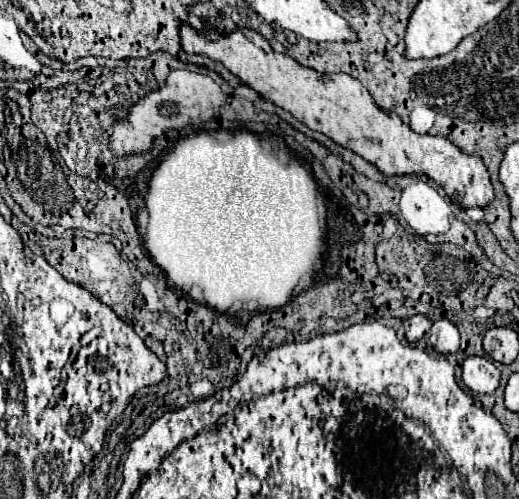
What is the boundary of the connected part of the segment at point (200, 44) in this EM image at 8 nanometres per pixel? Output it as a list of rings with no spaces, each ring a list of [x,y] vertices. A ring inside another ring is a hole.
[[[182,24],[180,40],[182,48],[188,54],[204,54],[216,62],[222,62],[232,74],[236,74],[242,80],[242,84],[250,86],[262,98],[290,112],[310,130],[322,132],[336,144],[362,156],[366,162],[374,164],[382,174],[424,174],[436,184],[440,184],[450,198],[456,198],[456,202],[462,208],[482,208],[490,200],[494,200],[488,170],[478,156],[458,150],[450,140],[442,136],[416,134],[408,124],[402,122],[398,114],[380,110],[372,102],[368,90],[356,78],[348,74],[320,74],[316,70],[304,68],[292,58],[274,52],[258,32],[246,28],[238,28],[230,36],[220,36],[220,42],[208,42],[206,36],[198,32],[194,26]]]

